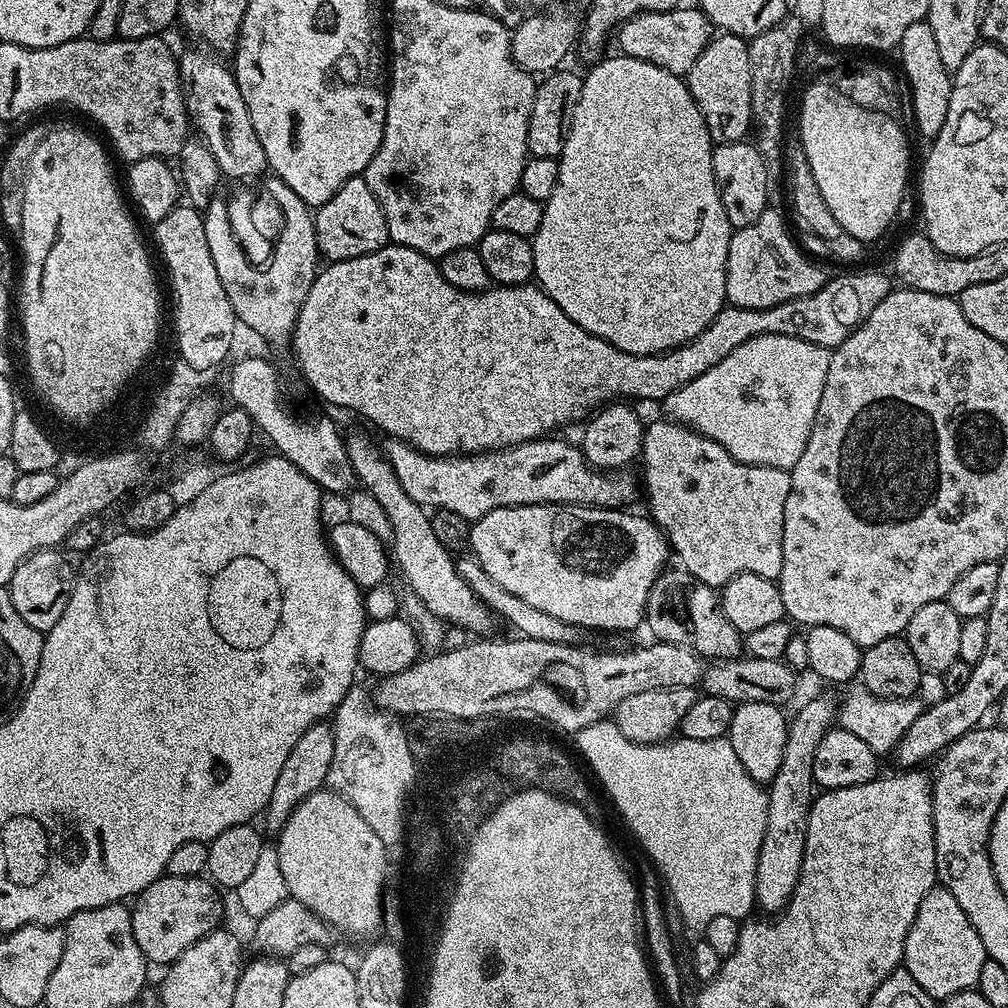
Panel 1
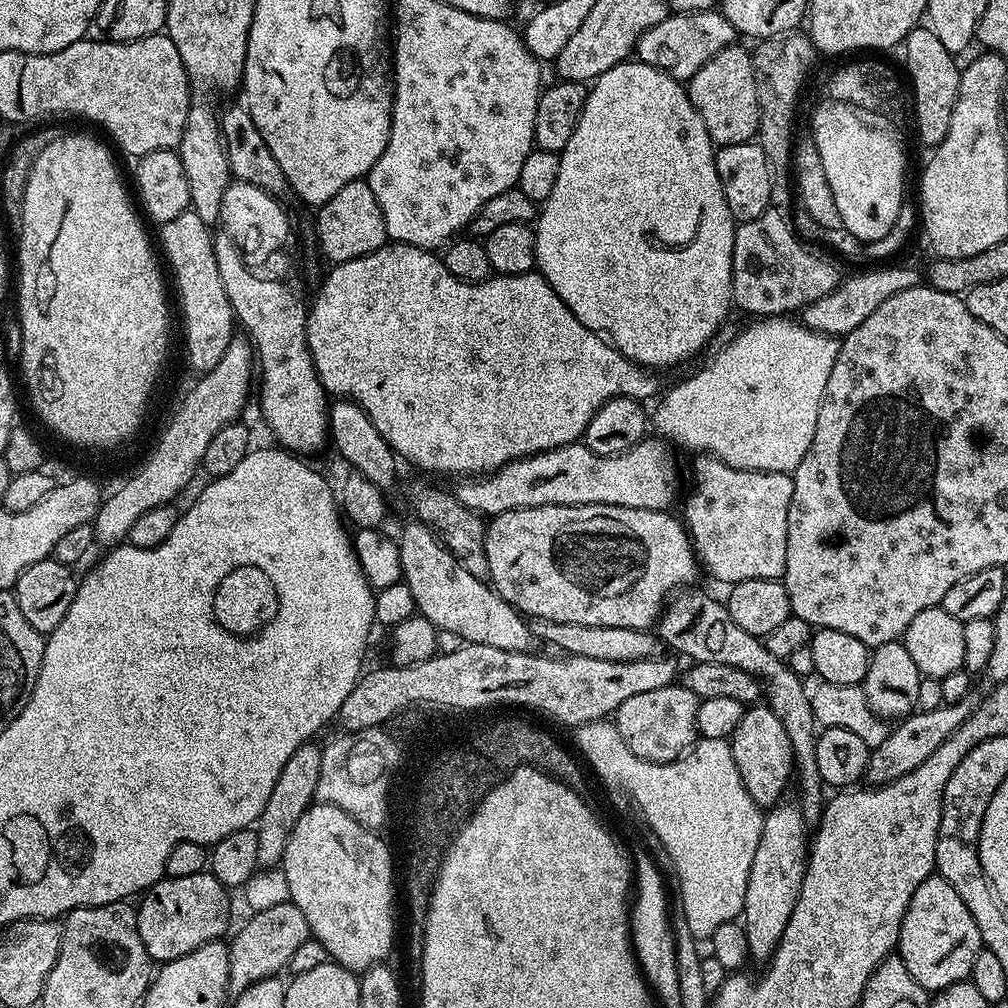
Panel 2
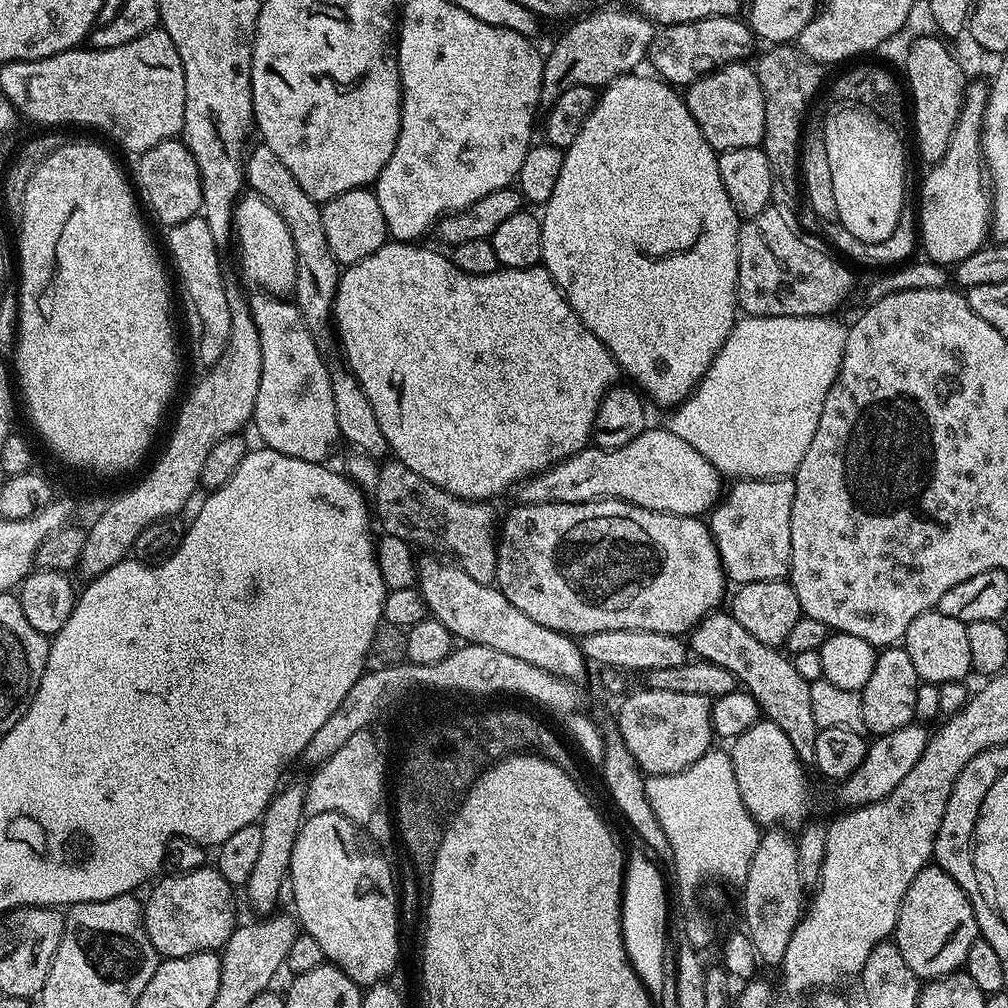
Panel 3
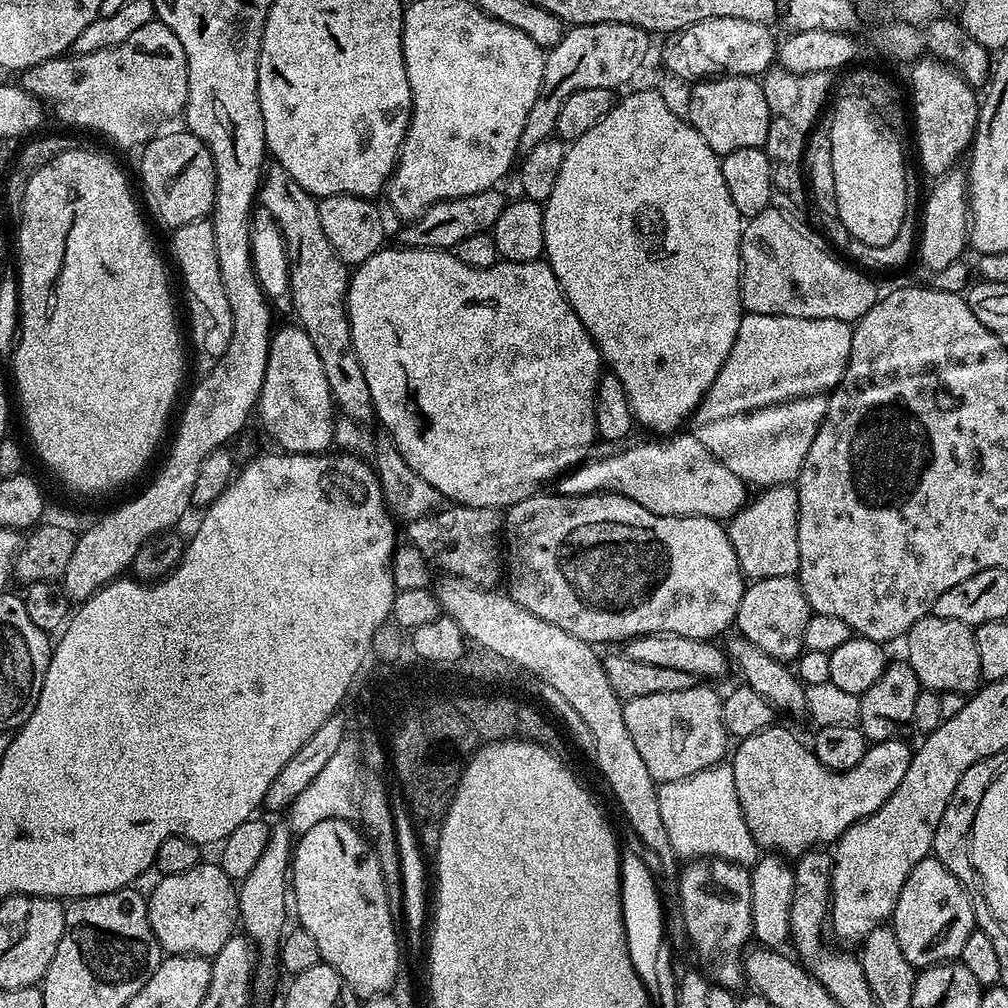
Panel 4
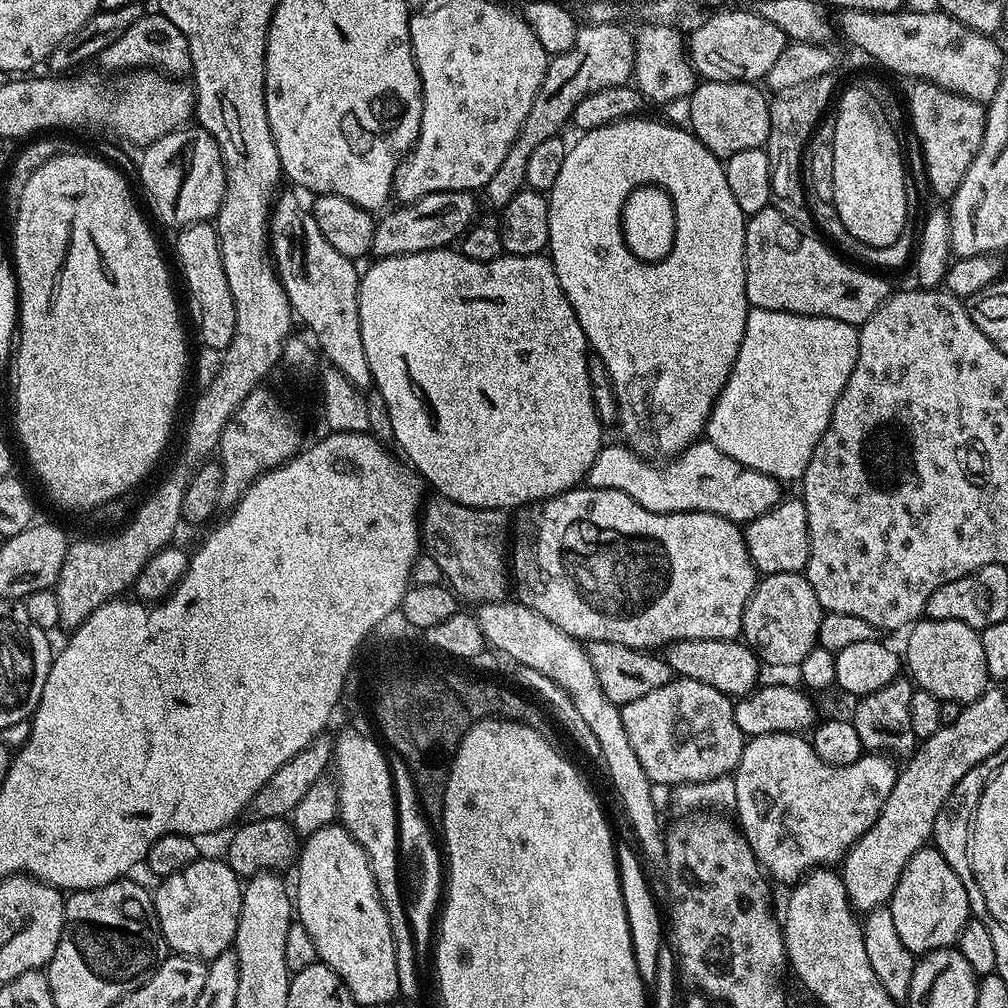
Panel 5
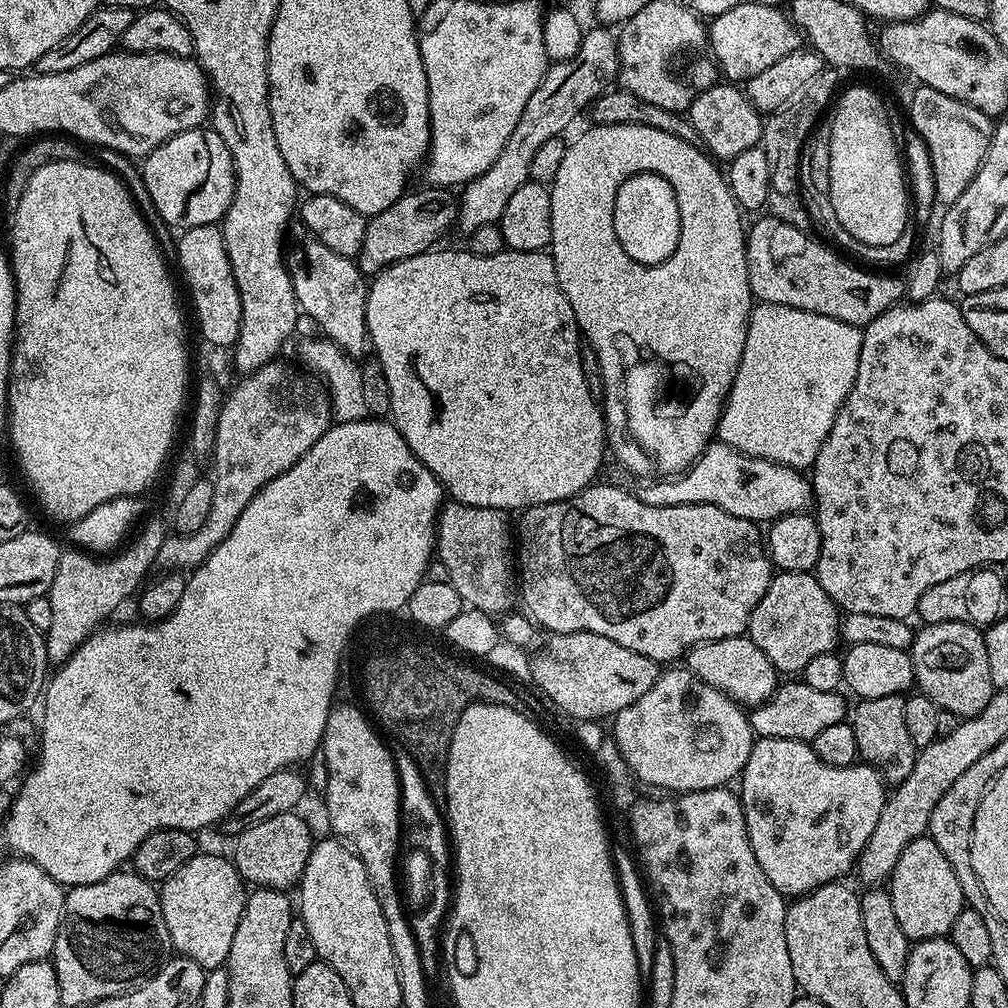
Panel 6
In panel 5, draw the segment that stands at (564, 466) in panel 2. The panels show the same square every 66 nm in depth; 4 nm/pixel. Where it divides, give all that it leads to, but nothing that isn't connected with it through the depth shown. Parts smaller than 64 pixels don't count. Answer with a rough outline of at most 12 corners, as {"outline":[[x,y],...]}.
{"outline":[[707,438],[651,464],[605,443],[590,488],[654,514],[705,512],[741,526],[781,481]]}

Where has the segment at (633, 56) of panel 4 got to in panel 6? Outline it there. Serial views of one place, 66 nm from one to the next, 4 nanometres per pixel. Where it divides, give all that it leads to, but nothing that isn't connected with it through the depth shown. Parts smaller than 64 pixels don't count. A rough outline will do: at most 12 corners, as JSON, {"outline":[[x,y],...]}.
{"outline":[[607,27],[545,72],[490,170],[463,185],[458,228],[497,223],[542,142],[620,71]]}

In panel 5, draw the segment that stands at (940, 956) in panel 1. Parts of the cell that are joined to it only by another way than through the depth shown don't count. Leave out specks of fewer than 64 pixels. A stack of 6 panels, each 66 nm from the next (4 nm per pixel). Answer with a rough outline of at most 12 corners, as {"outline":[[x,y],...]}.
{"outline":[[935,846],[906,862],[886,905],[906,950],[953,947],[969,888]]}

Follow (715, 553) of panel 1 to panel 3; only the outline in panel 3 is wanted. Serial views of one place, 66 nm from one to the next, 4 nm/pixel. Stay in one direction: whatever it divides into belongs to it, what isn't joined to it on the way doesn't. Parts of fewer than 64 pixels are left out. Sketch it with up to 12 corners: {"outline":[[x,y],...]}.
{"outline":[[736,480],[706,523],[733,585],[792,566],[796,481]]}

